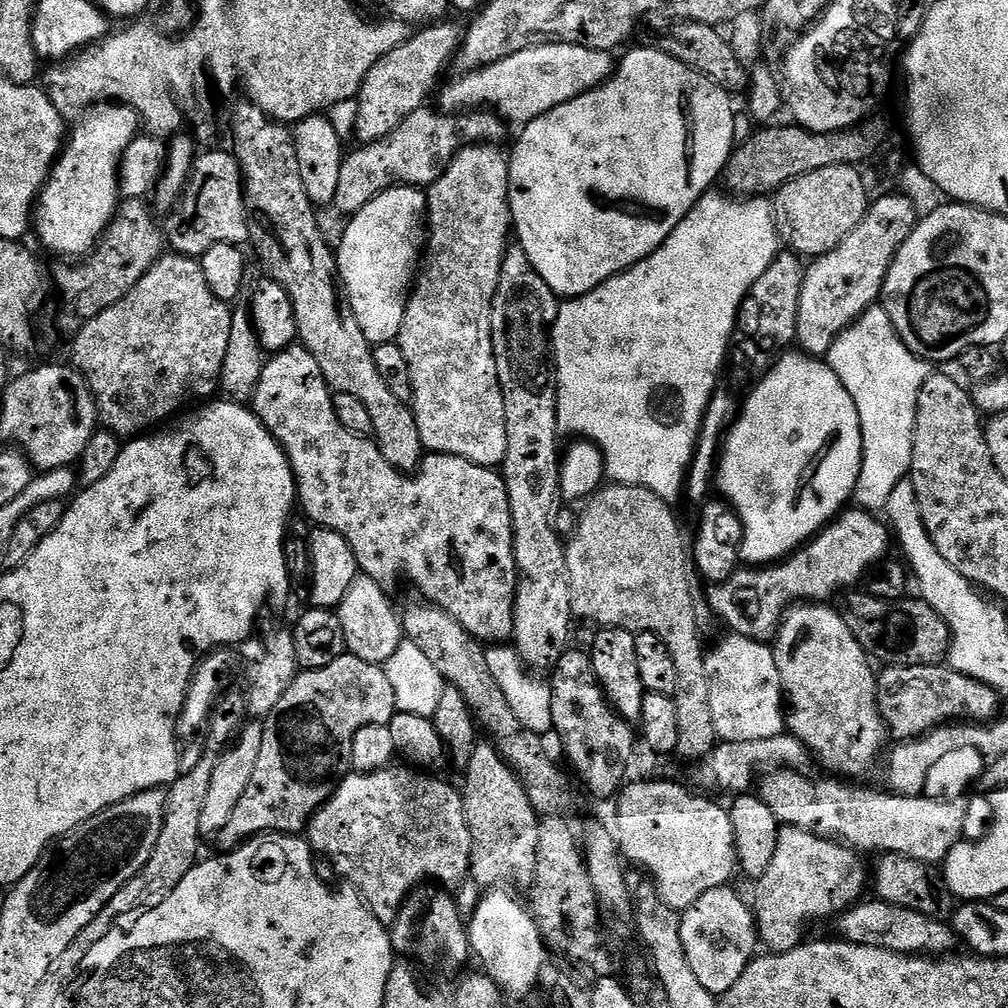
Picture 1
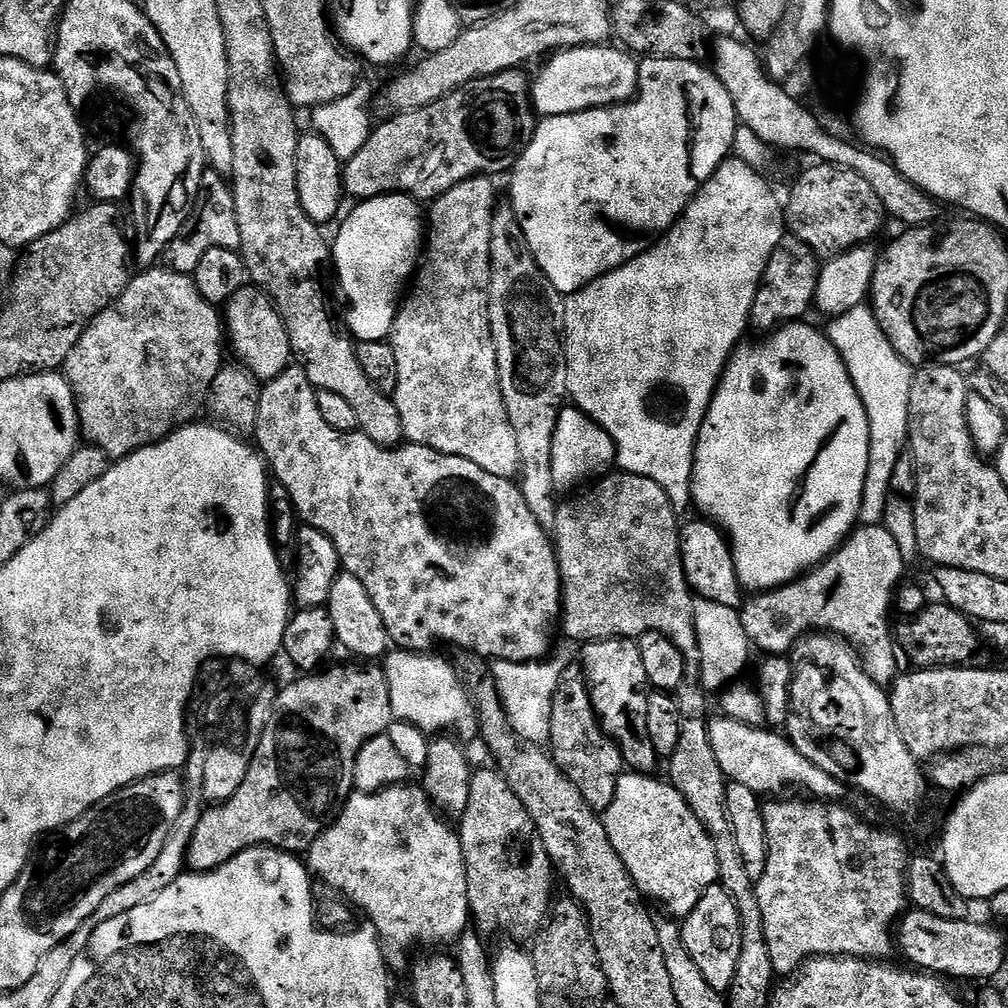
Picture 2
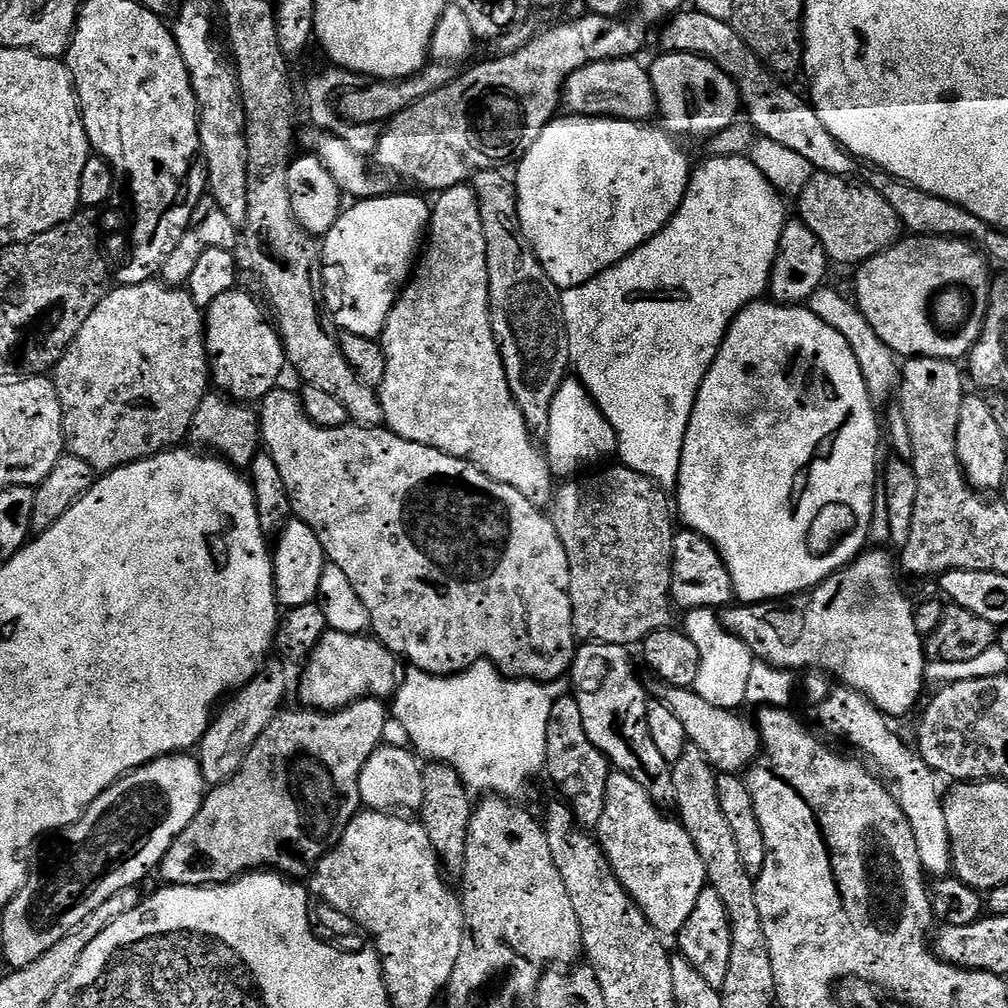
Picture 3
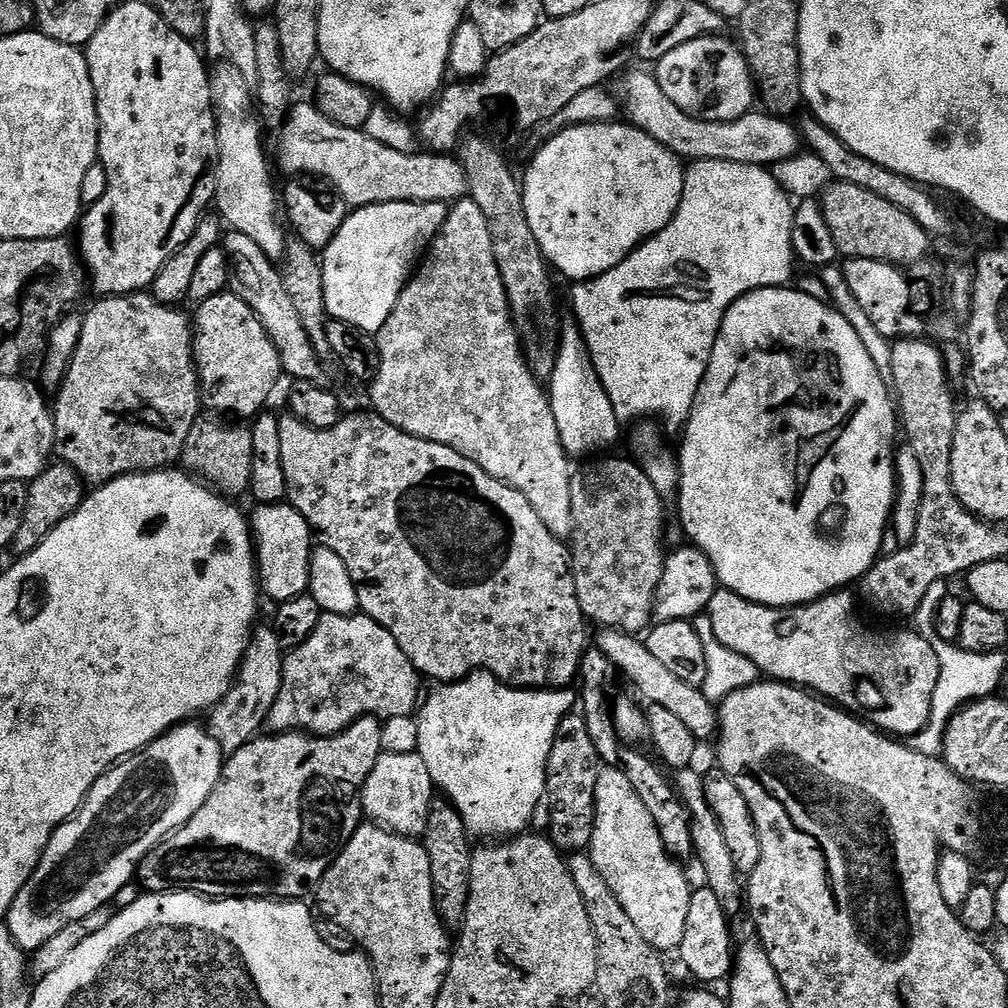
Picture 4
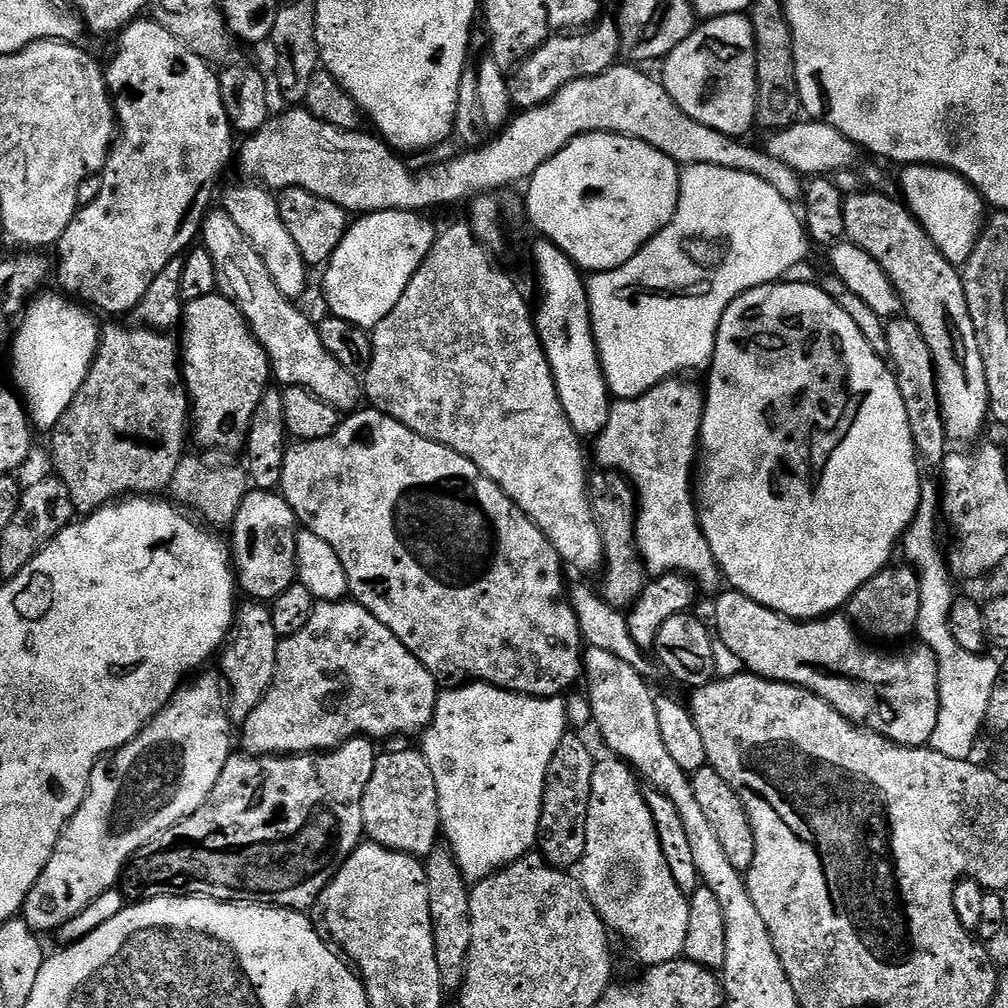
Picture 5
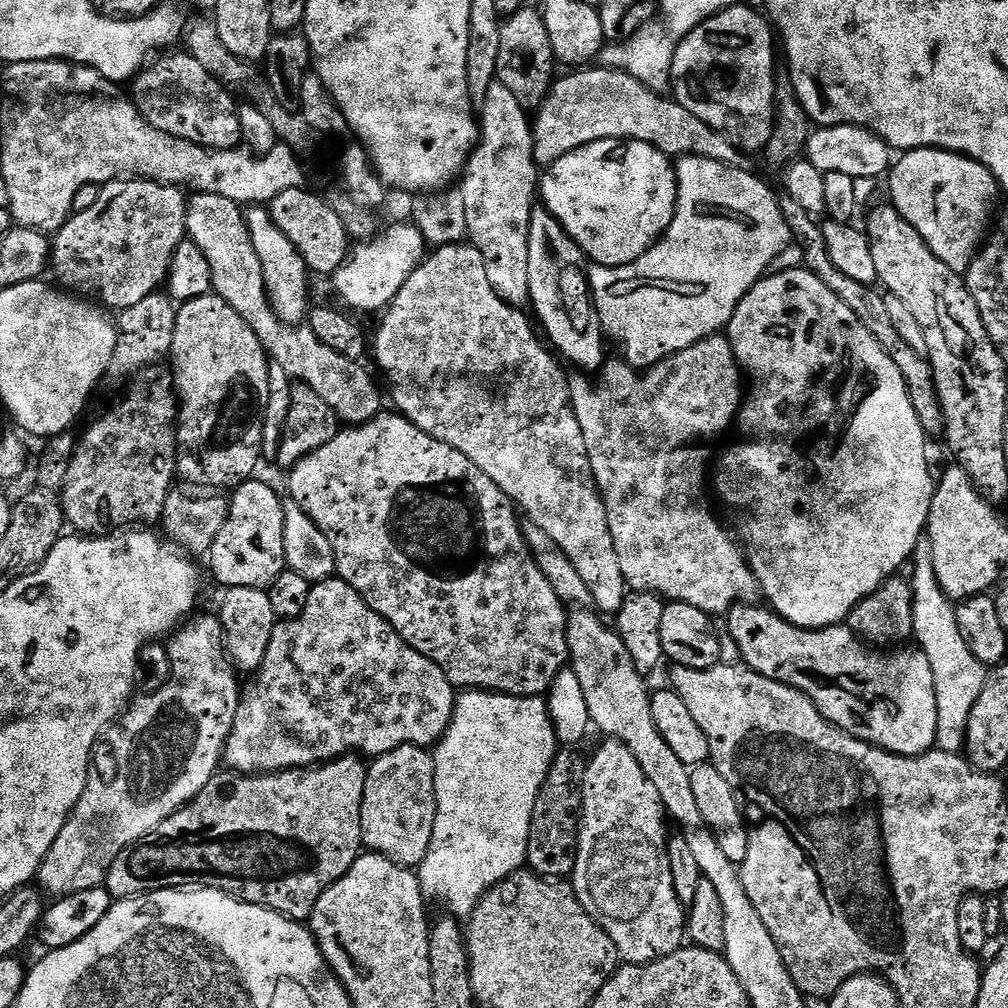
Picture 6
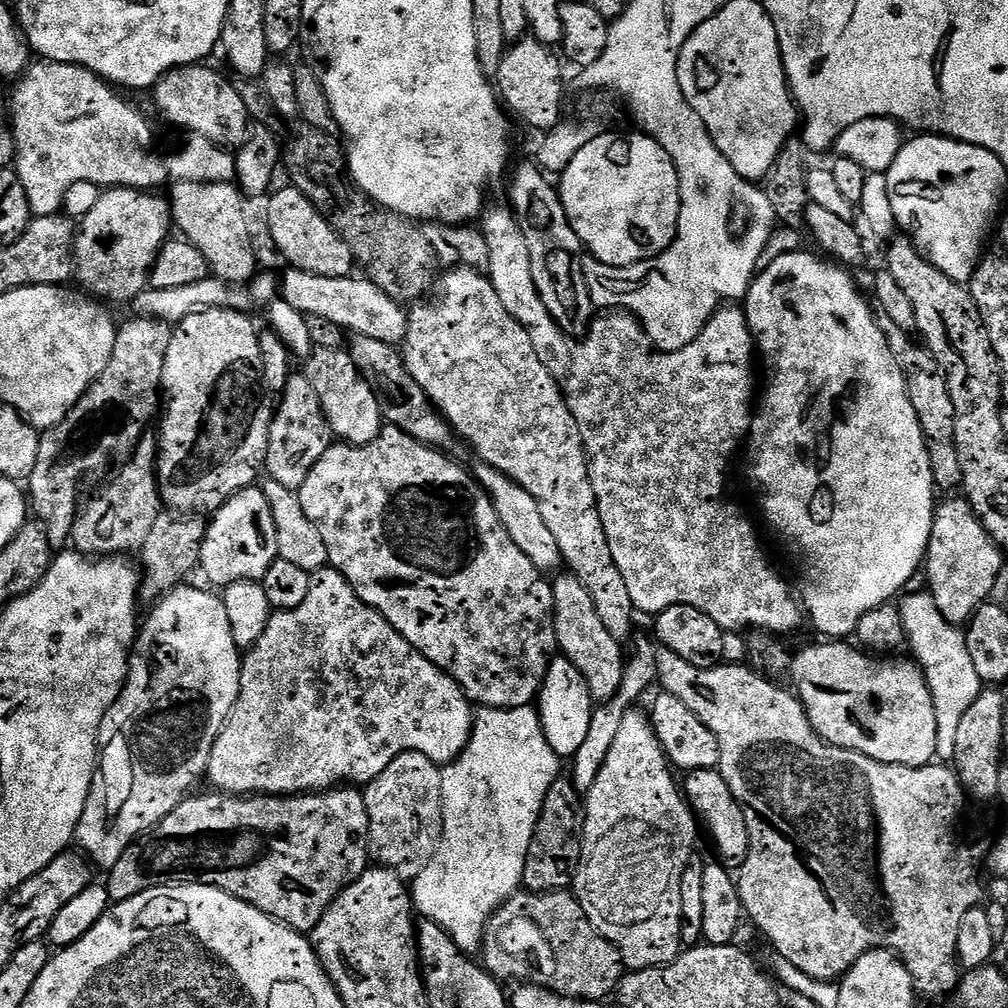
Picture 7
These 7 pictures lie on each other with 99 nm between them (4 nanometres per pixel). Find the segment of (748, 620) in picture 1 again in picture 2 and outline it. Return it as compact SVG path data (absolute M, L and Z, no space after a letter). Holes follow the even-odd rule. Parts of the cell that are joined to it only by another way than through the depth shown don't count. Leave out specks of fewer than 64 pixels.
M857 526L849 532L847 540L827 560L817 564L803 576L790 584L783 584L781 588L764 590L753 595L756 597L739 609L742 626L745 627L751 643L757 649L760 647L764 654L791 653L796 643L813 630L827 630L831 635L843 640L856 653L873 682L881 686L891 685L898 675L896 669L898 648L894 643L894 632L890 624L888 628L888 611L890 613L893 611L896 590L905 579L904 552L902 545L894 542L890 530L883 526Z

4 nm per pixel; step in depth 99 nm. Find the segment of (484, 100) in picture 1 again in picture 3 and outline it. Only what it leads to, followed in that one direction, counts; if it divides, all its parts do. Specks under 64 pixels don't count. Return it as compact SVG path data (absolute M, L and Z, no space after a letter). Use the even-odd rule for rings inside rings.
M639 59L627 60L603 60L586 65L582 70L570 74L570 78L564 84L563 103L569 113L577 116L606 116L613 120L639 120L651 121L658 112L655 90L652 85L652 73L647 67L639 64Z

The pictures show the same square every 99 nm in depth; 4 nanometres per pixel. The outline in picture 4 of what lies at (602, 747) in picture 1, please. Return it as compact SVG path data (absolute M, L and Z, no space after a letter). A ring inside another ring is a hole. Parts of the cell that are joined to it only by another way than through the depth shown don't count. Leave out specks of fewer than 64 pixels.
M570 714L562 718L556 731L556 741L550 750L548 759L548 786L546 789L546 808L548 804L547 835L553 844L564 854L580 854L592 847L594 834L594 818L596 817L596 787L602 761L598 750L594 750L594 742L590 742L590 734L586 730L583 715Z

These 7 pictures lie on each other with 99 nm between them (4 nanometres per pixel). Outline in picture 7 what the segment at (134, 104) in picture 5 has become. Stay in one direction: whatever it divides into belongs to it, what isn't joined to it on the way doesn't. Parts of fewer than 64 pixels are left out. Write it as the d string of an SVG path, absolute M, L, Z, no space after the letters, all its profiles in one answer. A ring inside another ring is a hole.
M203 63L188 64L184 68L173 68L172 71L167 72L165 76L163 76L163 78L156 83L154 89L154 95L156 95L157 106L160 107L161 112L164 114L165 118L169 120L170 123L181 124L182 127L188 128L184 130L191 130L197 136L205 136L206 138L210 138L213 142L221 146L239 146L244 144L250 131L250 117L246 110L246 106L243 105L242 98L239 96L239 91L237 90L235 83L233 83L232 80L228 81L222 73L215 72L215 70L212 68L204 67L208 66L205 66ZM109 187L101 191L94 210L79 221L74 245L74 276L81 280L83 291L104 302L113 300L116 304L135 301L149 287L152 267L160 253L160 247L170 238L168 231L173 231L172 205L156 197L152 190L139 188Z

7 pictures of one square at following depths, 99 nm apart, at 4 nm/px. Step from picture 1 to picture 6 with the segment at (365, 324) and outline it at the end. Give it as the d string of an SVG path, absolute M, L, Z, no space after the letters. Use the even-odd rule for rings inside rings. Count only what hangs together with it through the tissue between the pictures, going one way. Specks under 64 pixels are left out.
M407 223L396 224L388 229L385 227L371 240L357 243L351 249L344 265L334 274L336 290L346 303L364 312L379 313L387 309L398 290L402 290L406 278L410 278L412 271L426 256L424 235L416 229L415 223Z

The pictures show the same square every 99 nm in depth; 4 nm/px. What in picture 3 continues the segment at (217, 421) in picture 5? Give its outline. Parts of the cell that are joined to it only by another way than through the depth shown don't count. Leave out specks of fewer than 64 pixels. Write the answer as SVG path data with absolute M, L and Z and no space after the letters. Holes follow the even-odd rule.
M233 290L214 298L207 308L204 345L208 351L211 383L233 400L259 402L281 383L284 368L286 372L284 341L280 339L277 325L264 317L259 302L250 293L240 291Z

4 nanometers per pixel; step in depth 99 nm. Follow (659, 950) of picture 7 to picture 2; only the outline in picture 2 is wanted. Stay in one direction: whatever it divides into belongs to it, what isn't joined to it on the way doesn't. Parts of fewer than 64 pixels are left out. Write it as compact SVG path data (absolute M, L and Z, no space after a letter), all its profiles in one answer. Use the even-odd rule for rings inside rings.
M631 770L625 771L618 778L618 790L614 790L614 802L603 812L602 819L606 826L606 834L630 878L649 901L657 900L672 918L683 918L698 906L698 898L706 894L708 887L719 881L718 854L714 854L714 842L710 834L698 822L698 814L690 810L686 798L667 779L655 780L652 774L641 774Z

